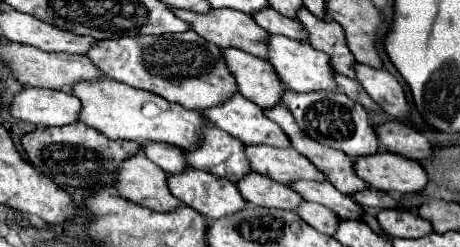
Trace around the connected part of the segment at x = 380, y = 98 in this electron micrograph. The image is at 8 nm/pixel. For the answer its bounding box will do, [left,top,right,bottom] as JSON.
[355,65,411,119]

